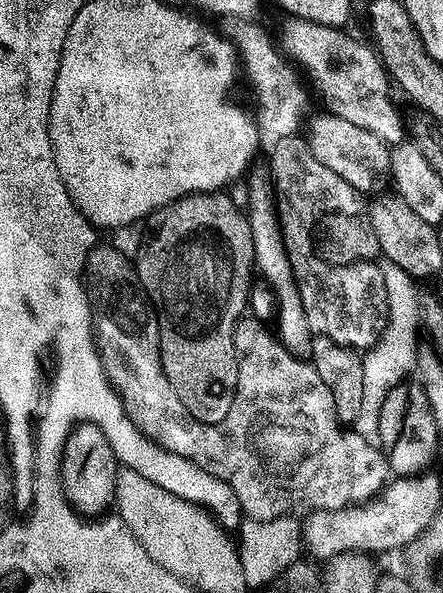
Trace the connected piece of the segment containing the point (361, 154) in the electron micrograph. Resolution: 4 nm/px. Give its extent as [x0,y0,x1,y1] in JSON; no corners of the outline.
[309,114,391,193]

